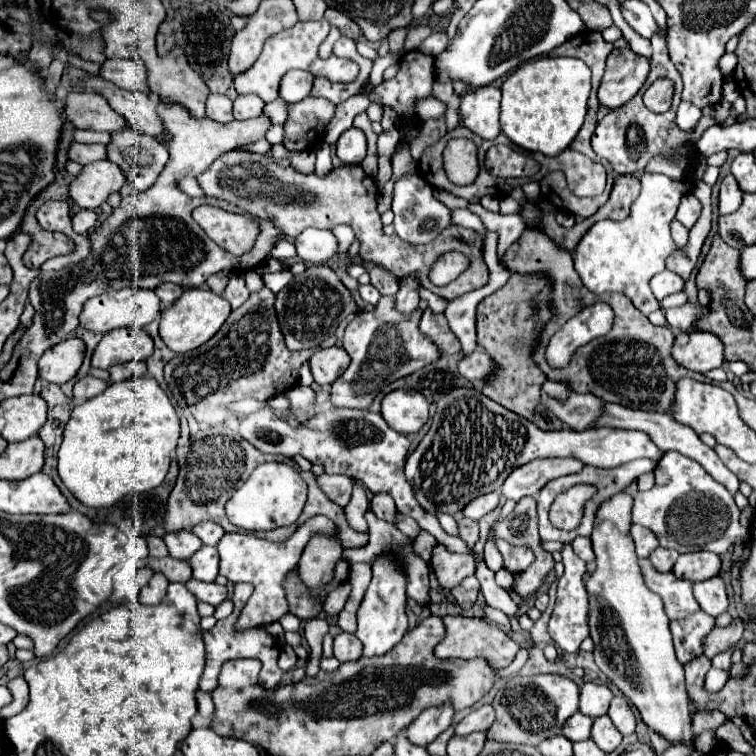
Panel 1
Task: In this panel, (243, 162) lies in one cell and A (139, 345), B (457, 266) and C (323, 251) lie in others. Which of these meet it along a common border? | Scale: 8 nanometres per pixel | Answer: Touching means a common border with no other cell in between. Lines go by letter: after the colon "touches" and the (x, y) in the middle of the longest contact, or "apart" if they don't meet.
A: apart
B: touches (436, 259)
C: touches (312, 227)

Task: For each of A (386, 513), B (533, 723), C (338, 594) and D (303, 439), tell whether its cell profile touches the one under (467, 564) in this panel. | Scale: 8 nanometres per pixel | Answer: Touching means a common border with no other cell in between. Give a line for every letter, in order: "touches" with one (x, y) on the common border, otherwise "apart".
A: apart
B: apart
C: apart
D: touches (450, 550)

